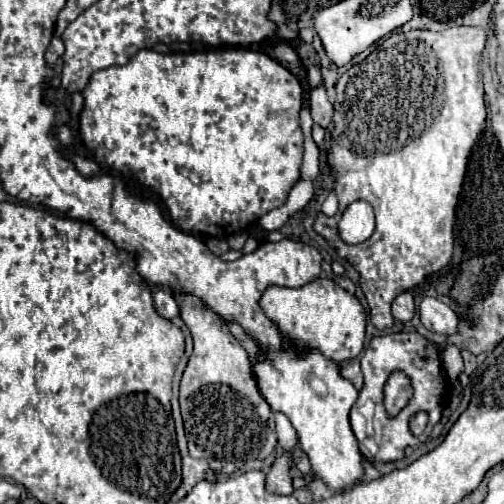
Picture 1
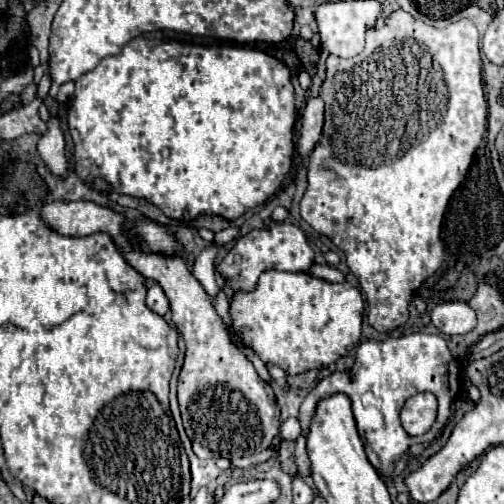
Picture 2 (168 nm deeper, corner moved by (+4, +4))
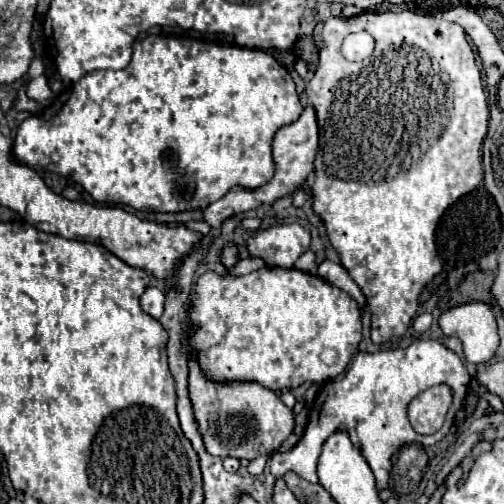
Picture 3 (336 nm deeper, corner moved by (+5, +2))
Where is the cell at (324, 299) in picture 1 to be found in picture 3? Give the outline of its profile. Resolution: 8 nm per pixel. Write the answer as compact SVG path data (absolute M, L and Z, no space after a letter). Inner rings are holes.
M262 267L252 271L250 275L244 277L220 277L216 273L204 273L198 283L196 283L196 291L192 295L192 305L188 309L188 319L190 323L198 325L198 331L190 337L190 347L200 351L200 367L204 367L204 373L212 379L212 381L258 381L264 387L272 389L272 391L282 391L282 389L296 389L298 385L306 383L306 381L316 381L316 383L326 383L334 377L338 377L346 365L350 363L352 355L358 349L358 343L362 339L362 323L360 323L360 307L358 303L342 289L330 285L328 281L324 281L318 275L310 275L298 269L280 269L280 267Z

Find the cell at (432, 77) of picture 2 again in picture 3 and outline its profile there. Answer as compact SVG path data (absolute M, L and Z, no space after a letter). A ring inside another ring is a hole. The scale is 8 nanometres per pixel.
M386 11L364 13L346 21L336 17L326 21L320 63L306 87L320 125L312 209L324 221L342 267L368 299L374 343L406 333L418 311L422 287L442 269L434 237L438 221L448 205L476 189L482 181L482 141L488 131L490 113L474 57L466 29L444 21L439 15ZM356 31L370 33L376 39L376 49L362 63L348 63L340 55L340 43L344 33Z

